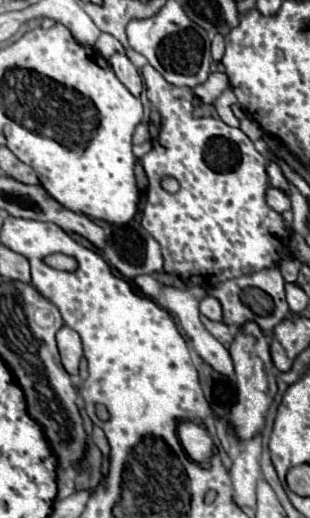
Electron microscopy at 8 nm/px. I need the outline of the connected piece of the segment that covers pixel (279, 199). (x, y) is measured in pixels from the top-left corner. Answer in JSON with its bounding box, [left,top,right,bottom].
[267,189,291,213]

